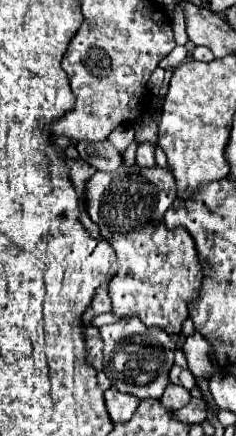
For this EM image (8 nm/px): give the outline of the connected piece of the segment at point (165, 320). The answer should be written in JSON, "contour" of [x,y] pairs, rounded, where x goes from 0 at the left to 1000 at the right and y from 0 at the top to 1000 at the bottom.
{"contour":[[[513,378],[487,397],[411,392],[360,424],[360,484],[394,511],[411,511],[428,539],[470,548],[479,571],[513,599],[504,631],[462,649],[462,681],[479,690],[479,718],[496,727],[597,727],[623,750],[674,750],[699,764],[767,764],[767,741],[801,727],[792,700],[843,677],[860,622],[843,608],[818,544],[792,525],[716,530],[691,516],[691,489],[742,461],[742,411],[708,388],[682,383],[589,383]]]}

